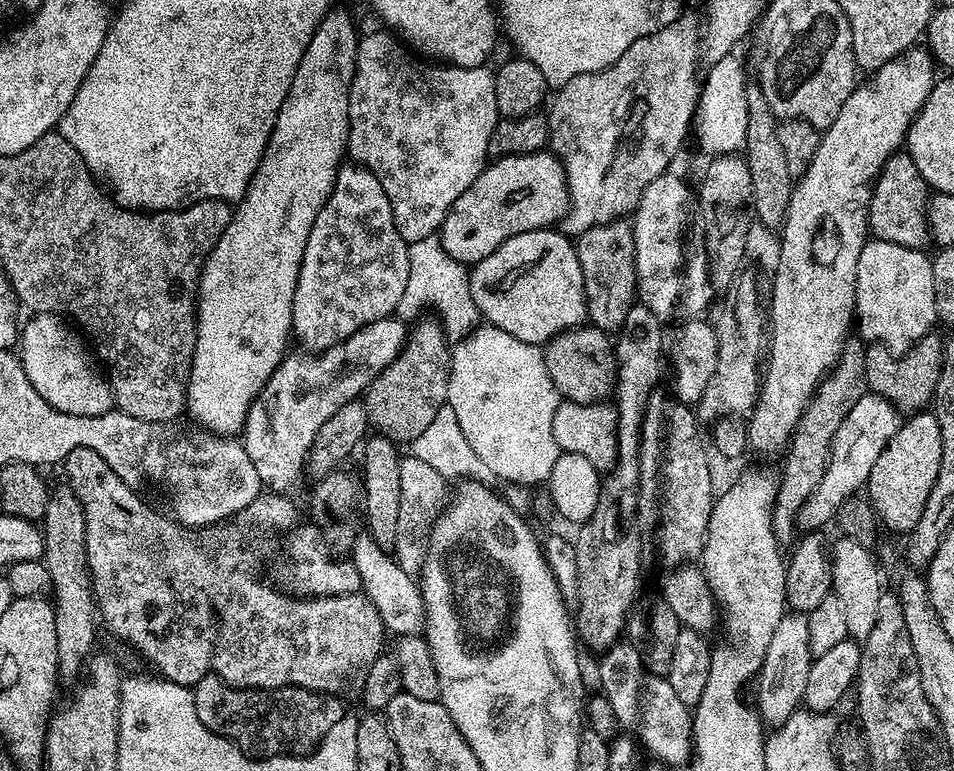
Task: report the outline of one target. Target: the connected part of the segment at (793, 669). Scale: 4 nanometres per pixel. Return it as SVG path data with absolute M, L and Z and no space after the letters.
M794 611L781 615L778 626L774 626L774 634L770 637L770 647L766 649L766 658L754 680L754 685L756 684L754 704L765 725L785 724L790 714L794 714L804 704L806 681L810 675L813 659L807 615Z

